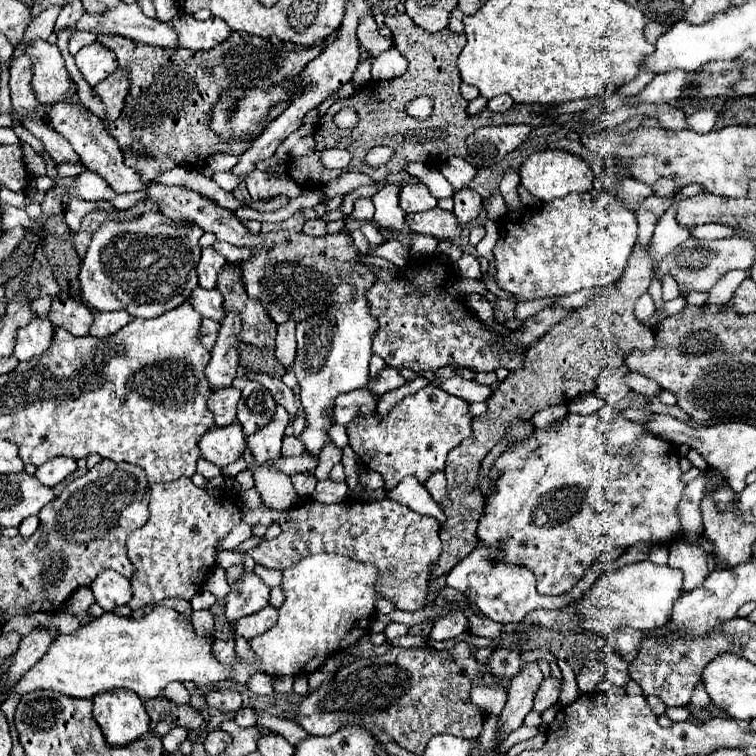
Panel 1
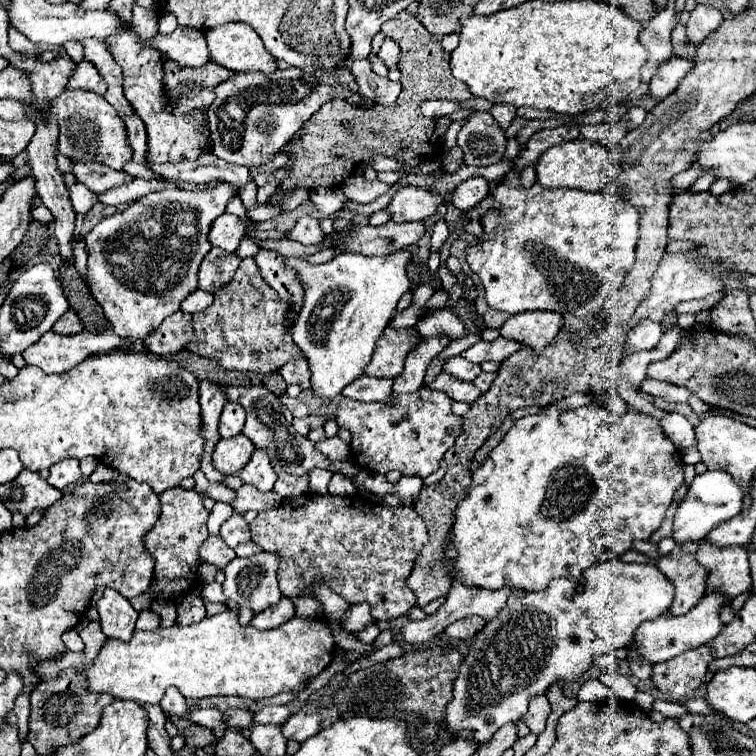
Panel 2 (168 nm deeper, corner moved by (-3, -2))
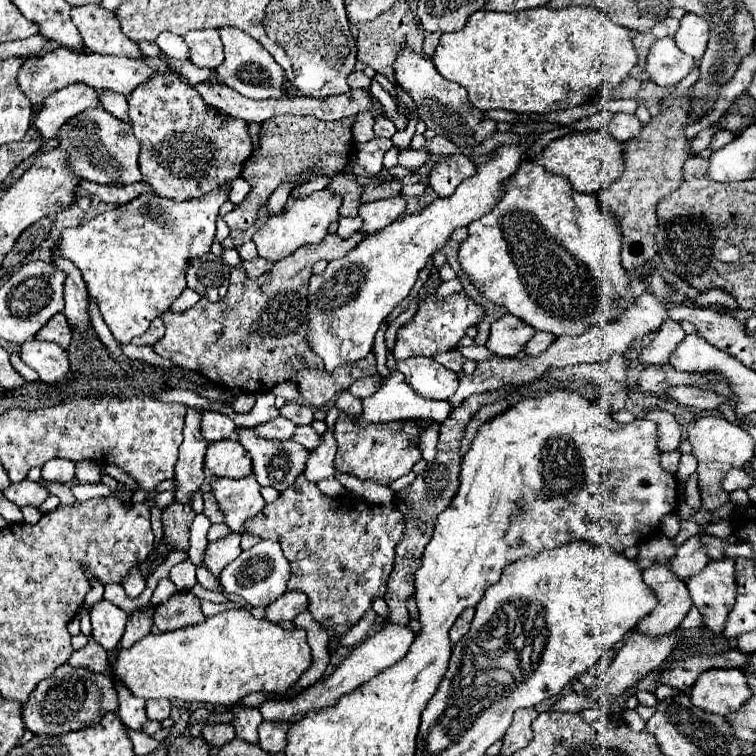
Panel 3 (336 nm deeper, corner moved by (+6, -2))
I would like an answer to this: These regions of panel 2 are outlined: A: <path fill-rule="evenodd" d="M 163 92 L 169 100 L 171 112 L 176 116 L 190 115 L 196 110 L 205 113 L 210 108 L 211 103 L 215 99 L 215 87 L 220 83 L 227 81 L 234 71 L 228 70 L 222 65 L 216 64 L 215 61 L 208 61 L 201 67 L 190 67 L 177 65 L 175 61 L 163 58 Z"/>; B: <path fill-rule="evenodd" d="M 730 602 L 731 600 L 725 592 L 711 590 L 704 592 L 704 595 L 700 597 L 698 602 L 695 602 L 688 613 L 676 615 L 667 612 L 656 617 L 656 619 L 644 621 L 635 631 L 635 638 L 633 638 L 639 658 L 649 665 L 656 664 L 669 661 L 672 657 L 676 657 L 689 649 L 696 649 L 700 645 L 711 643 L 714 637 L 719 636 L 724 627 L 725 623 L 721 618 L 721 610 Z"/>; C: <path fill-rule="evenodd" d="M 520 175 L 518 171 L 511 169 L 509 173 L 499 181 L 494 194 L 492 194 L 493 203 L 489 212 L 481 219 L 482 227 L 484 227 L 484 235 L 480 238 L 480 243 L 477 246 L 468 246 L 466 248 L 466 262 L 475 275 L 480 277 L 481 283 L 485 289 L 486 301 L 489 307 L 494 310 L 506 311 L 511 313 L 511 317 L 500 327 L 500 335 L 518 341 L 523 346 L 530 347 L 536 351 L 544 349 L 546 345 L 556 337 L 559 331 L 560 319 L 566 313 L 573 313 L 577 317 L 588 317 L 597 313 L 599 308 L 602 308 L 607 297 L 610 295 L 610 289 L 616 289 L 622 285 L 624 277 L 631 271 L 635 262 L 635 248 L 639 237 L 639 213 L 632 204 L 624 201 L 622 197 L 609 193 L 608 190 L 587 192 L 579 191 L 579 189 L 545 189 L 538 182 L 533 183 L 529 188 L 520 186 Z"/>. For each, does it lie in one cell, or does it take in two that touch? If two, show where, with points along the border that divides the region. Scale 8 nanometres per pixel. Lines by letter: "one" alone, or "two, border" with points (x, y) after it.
A: one
B: one
C: two, border (512, 315), (526, 310), (549, 309), (555, 310), (560, 317)

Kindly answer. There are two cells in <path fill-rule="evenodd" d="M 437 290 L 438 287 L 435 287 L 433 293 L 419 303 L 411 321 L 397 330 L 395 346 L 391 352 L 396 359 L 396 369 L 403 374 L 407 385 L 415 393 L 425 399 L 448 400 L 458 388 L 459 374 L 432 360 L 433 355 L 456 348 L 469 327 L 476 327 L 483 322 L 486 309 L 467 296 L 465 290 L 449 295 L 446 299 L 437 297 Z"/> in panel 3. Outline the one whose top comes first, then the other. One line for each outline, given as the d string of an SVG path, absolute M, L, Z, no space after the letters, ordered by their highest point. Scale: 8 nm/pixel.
M435 287L433 293L427 295L419 303L417 313L411 321L408 321L397 330L395 346L391 351L396 361L407 360L409 357L414 356L433 358L436 353L450 351L456 348L462 337L465 337L465 332L469 327L476 327L483 322L486 309L476 303L473 298L467 296L465 290L449 295L446 299L437 297L437 290L438 287Z
M424 356L396 361L396 369L415 393L425 399L448 400L458 388L459 374Z

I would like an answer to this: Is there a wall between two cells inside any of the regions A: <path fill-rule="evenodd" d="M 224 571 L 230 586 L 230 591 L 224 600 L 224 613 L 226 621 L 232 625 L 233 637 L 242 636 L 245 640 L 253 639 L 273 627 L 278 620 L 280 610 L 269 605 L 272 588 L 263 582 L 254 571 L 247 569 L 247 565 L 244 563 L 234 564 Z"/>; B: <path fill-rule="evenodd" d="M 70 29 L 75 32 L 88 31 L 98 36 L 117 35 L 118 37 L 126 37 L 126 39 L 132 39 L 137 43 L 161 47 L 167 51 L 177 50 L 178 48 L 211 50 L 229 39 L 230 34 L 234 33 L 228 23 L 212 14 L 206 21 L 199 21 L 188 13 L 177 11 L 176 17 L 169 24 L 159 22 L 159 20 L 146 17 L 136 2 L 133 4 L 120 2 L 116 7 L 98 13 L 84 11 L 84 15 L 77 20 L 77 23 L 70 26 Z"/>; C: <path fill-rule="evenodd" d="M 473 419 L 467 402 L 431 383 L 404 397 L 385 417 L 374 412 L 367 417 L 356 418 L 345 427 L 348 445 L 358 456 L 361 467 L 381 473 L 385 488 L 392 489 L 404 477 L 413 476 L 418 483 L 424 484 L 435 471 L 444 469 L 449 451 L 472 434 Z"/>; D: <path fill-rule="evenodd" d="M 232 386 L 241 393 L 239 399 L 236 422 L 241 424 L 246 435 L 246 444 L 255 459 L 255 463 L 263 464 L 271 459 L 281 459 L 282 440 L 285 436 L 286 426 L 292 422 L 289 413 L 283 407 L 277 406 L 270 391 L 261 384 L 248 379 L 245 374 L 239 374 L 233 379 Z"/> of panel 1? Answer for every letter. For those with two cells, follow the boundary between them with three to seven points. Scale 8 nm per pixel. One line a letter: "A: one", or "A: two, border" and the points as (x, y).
A: two, border (268, 605), (253, 614), (243, 616), (232, 626)
B: two, border (167, 24), (176, 31), (177, 44), (180, 47)
C: one
D: two, border (277, 406), (272, 419), (267, 424), (246, 436)

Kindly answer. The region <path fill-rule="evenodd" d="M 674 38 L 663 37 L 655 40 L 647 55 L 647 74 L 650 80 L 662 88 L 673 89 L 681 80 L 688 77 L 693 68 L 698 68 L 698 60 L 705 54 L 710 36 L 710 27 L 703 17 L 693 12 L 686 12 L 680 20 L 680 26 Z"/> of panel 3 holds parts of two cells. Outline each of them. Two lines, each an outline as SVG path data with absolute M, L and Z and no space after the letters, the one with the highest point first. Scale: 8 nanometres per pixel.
M686 12L680 20L680 26L674 41L683 53L700 60L705 54L710 36L710 27L703 17Z
M666 36L653 42L647 55L646 66L650 80L671 90L688 77L693 68L698 68L698 60L683 53L674 38Z

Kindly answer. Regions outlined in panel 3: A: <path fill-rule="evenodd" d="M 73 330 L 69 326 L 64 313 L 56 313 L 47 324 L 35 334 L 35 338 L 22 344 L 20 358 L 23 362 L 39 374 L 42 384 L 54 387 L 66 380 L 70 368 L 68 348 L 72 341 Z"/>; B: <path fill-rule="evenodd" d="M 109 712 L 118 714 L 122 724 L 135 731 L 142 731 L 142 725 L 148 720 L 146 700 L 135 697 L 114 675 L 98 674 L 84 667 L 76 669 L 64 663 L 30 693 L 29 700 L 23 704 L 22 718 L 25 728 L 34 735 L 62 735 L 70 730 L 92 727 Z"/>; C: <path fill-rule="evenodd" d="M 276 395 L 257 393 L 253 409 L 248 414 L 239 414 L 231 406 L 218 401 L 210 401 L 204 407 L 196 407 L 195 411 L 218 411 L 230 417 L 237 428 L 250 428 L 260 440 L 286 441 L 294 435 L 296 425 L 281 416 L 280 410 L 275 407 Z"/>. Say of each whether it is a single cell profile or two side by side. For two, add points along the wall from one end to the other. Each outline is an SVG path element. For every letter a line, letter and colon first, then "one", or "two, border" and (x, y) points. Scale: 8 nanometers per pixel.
A: two, border (34, 339), (55, 342), (66, 351)
B: two, border (115, 679), (113, 685), (117, 695), (118, 713)
C: two, border (280, 416), (275, 416), (251, 428)

